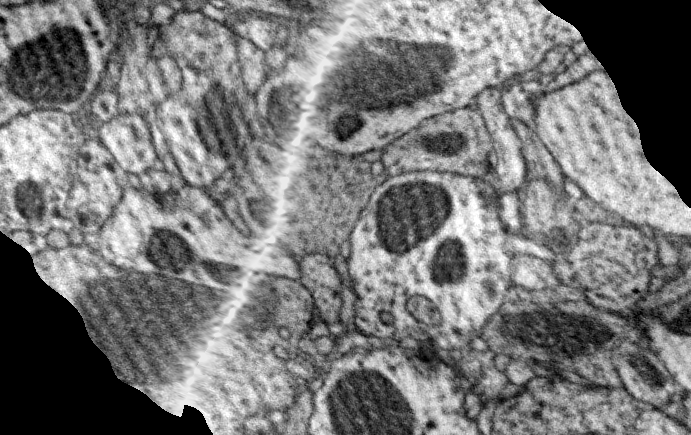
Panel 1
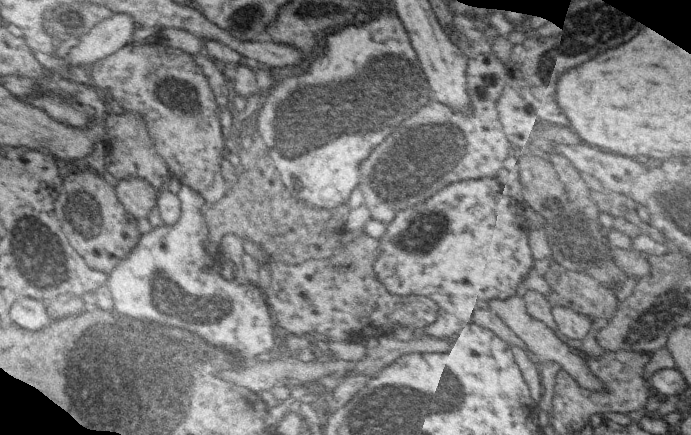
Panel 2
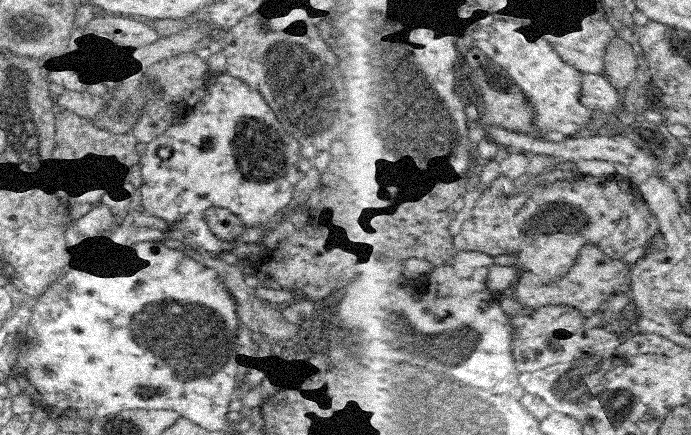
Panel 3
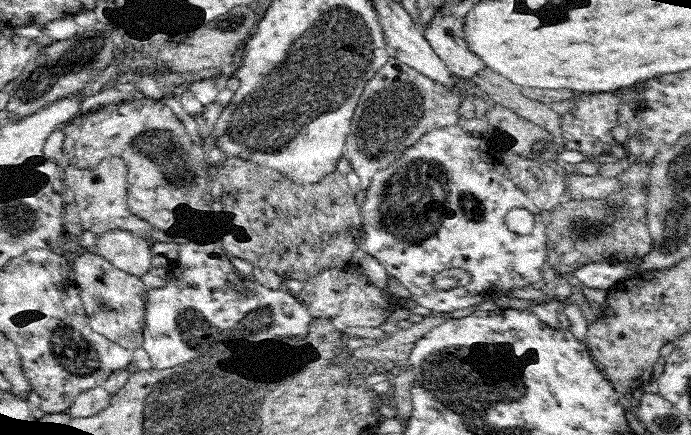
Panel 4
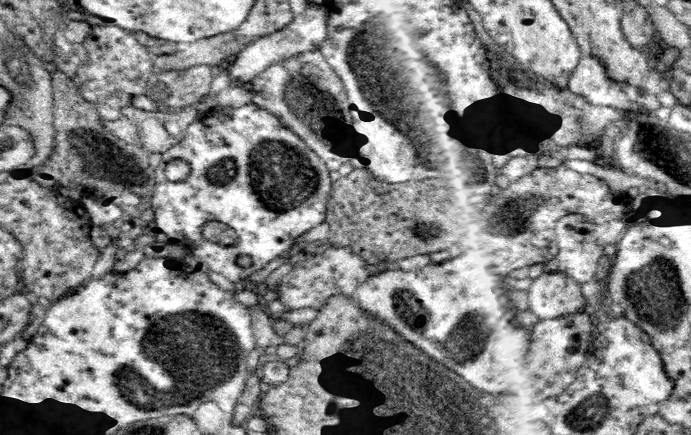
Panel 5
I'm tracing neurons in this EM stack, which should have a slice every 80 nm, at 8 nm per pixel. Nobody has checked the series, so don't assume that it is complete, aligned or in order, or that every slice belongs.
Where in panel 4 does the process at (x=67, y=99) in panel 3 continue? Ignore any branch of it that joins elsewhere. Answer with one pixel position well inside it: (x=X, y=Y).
(x=597, y=186)

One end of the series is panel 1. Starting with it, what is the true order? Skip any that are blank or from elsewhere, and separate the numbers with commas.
1, 5, 4, 3, 2

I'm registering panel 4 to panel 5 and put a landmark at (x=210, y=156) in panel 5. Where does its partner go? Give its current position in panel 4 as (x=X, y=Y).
(x=485, y=197)

